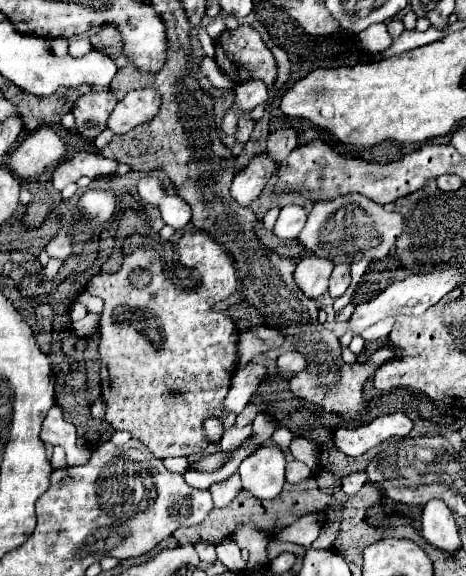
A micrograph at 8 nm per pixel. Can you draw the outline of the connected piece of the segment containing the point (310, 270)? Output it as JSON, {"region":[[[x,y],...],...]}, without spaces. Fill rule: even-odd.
{"region":[[[306,256],[296,262],[294,282],[308,298],[320,298],[328,290],[328,278],[332,274],[334,263],[318,256]]]}

